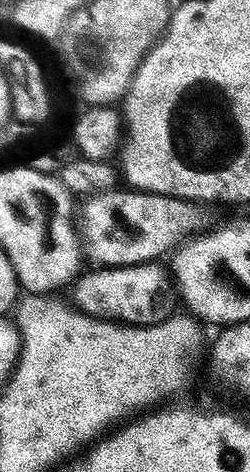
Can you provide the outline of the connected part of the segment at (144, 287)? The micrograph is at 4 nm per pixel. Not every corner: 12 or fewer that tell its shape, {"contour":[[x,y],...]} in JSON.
{"contour":[[104,267],[74,285],[96,320],[133,328],[165,319],[168,269]]}

